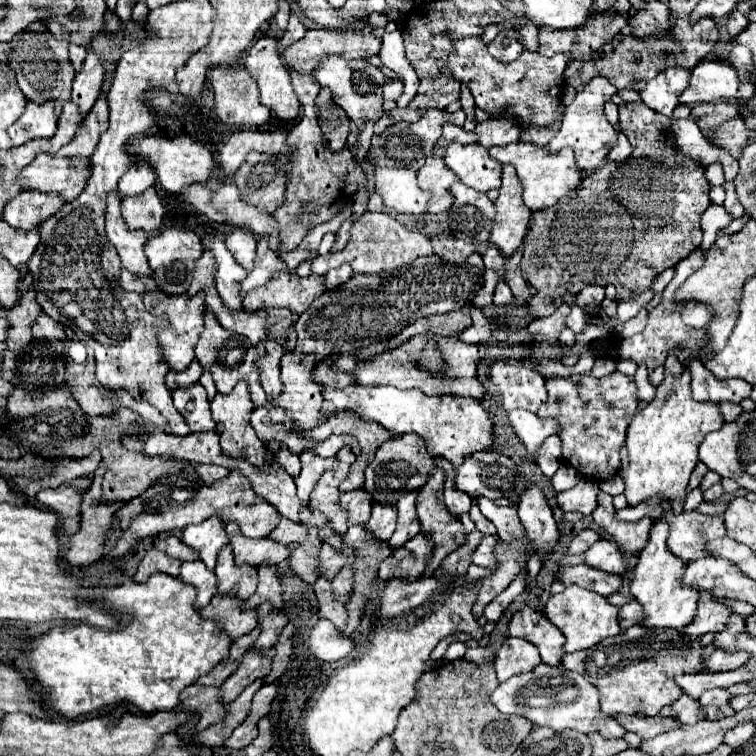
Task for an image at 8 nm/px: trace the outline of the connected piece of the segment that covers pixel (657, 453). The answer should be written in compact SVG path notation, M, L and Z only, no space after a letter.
M675 348L675 352L671 352L671 356L667 356L665 362L665 380L659 384L655 398L649 402L647 408L639 410L633 418L633 422L629 424L627 430L627 450L629 450L629 470L621 472L627 488L625 488L625 498L629 502L629 506L637 506L639 502L647 500L649 496L655 494L665 494L671 498L673 508L679 512L683 508L685 502L685 490L687 490L687 482L689 476L697 464L697 448L703 442L703 436L707 436L707 432L715 432L719 430L725 420L719 412L719 404L711 404L711 402L695 402L691 396L691 376L687 372L687 368L677 360L679 350Z

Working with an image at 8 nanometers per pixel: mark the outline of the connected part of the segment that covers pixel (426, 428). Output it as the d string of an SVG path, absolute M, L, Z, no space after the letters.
M353 384L343 390L325 388L325 400L333 402L337 410L353 410L359 412L363 420L373 420L387 428L393 436L401 436L407 432L415 432L427 440L429 452L435 456L443 456L453 466L463 464L467 456L473 456L479 450L491 450L493 444L493 420L487 410L475 398L461 396L425 396L417 388L399 390L393 386L359 386Z

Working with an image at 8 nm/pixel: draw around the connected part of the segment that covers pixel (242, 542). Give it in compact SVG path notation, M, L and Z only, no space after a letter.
M229 522L225 530L229 534L229 544L233 546L235 564L251 564L251 566L259 566L263 562L281 564L295 550L295 548L285 546L285 544L279 544L275 540L253 540L253 538L245 538L239 532L239 524L231 524Z

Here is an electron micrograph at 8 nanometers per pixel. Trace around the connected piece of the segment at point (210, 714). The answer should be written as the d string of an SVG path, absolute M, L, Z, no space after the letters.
M201 684L187 686L185 692L181 692L181 706L195 712L199 722L195 732L201 732L209 728L211 724L217 724L225 718L227 706L219 704L219 688L203 688Z

